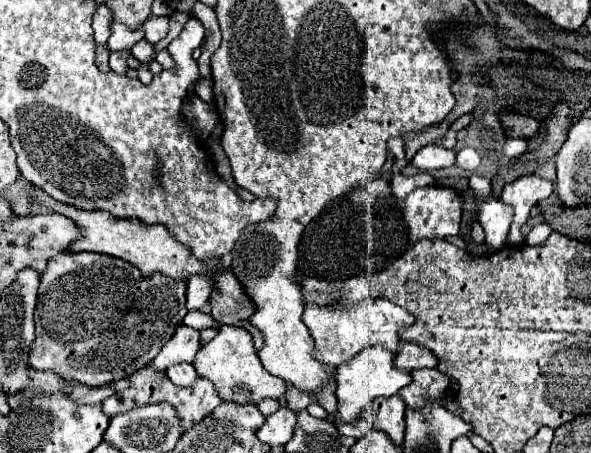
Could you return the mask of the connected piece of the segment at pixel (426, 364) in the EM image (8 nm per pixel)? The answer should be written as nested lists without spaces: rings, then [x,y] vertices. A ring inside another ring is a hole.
[[[405,342],[399,352],[397,352],[397,358],[395,358],[395,364],[401,368],[401,370],[417,370],[417,368],[435,368],[439,364],[439,358],[423,348],[423,346],[417,346],[417,344],[409,344]]]

